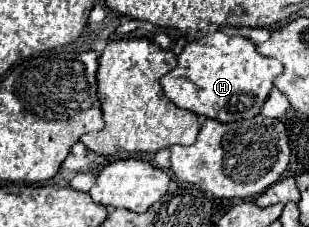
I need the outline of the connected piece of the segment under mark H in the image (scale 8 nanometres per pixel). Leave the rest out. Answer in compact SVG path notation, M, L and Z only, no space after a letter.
M214 32L206 34L198 42L188 42L178 56L178 66L168 72L160 84L164 94L178 108L192 110L198 116L202 114L206 118L218 118L220 122L236 122L260 114L260 108L282 70L284 66L274 58L262 56L250 38Z

